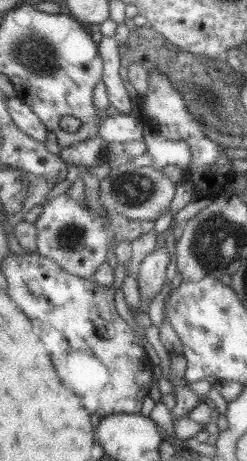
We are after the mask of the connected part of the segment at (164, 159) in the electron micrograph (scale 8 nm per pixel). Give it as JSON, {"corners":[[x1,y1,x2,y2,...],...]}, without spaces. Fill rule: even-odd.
{"corners":[[145,128,142,134,146,152,152,157,152,166,161,169,166,164,175,164,186,172,190,163,189,145,181,139,164,139,155,131]]}

